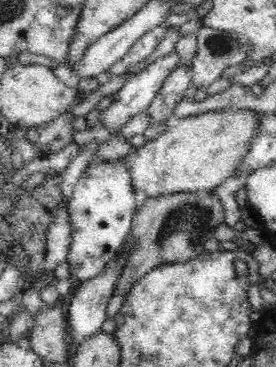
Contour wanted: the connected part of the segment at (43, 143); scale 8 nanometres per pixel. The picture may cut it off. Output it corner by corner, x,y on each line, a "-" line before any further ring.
65,111
53,122
27,129
25,140
38,147
39,155
57,153
72,142
73,132
76,131
71,124
74,119
73,115

